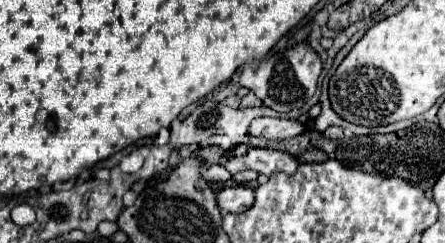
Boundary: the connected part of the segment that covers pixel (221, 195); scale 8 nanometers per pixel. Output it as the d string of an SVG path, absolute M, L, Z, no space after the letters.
M226 186L218 192L218 206L222 212L240 214L254 202L254 190L248 186Z

